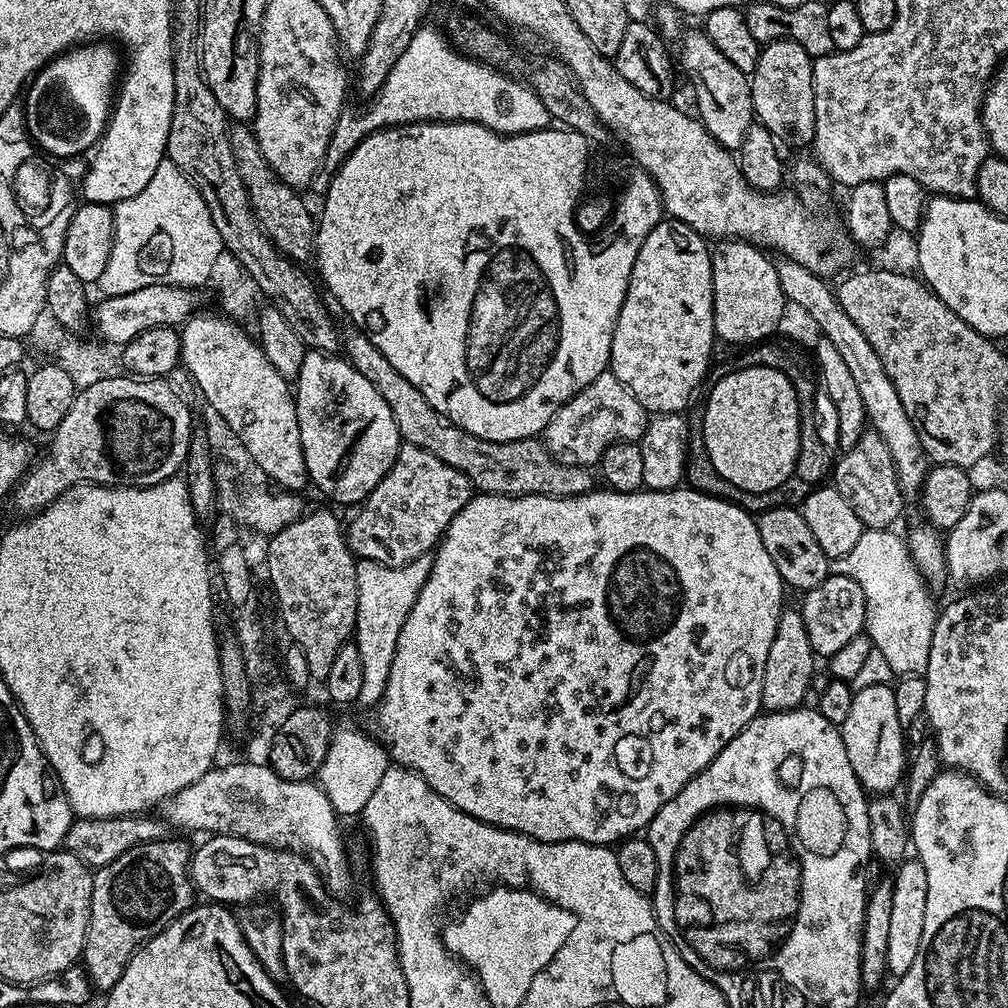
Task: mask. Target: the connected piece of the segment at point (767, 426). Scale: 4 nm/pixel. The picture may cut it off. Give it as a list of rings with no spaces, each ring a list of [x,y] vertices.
[[[774,367],[744,368],[736,369],[736,371],[728,375],[721,375],[717,380],[717,384],[712,388],[712,393],[708,396],[708,401],[703,401],[702,404],[705,410],[705,420],[702,422],[702,434],[704,435],[706,453],[708,453],[710,461],[714,464],[714,468],[718,474],[740,491],[770,491],[775,493],[788,479],[790,481],[793,479],[798,450],[800,449],[800,403],[796,397],[796,386],[793,377],[787,371]]]

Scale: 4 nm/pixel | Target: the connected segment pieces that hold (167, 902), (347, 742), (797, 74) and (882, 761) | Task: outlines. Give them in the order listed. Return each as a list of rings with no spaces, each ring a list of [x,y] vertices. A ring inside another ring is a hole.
[[[172,839],[139,844],[114,858],[114,862],[95,869],[82,967],[97,993],[107,994],[122,978],[122,970],[126,970],[140,945],[193,907],[190,847],[184,840]]]
[[[337,725],[333,729],[326,758],[316,775],[316,782],[323,789],[337,815],[350,816],[363,813],[366,802],[390,766],[390,757],[384,745],[373,735],[369,736],[354,726]]]
[[[775,40],[763,45],[756,69],[750,74],[752,111],[755,119],[766,126],[773,136],[793,136],[800,144],[808,144],[816,133],[814,114],[814,57],[806,54],[793,40]]]
[[[868,684],[865,688],[857,687],[852,693],[850,714],[846,718],[846,722],[842,722],[838,727],[855,776],[859,778],[865,791],[872,794],[888,794],[894,790],[892,788],[897,784],[899,787],[908,764],[906,754],[904,758],[904,732],[906,732],[906,728],[898,721],[898,710],[894,707],[894,694],[889,685]]]

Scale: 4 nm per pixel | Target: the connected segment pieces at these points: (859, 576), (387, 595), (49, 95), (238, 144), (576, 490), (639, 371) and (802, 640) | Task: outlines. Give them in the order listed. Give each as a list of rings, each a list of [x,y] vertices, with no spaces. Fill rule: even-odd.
[[[869,528],[862,534],[862,538],[858,538],[854,550],[831,561],[830,568],[835,575],[854,578],[854,582],[862,586],[862,594],[866,598],[864,632],[872,640],[878,656],[888,663],[889,670],[896,672],[897,677],[922,674],[930,662],[930,638],[934,634],[938,604],[932,601],[933,593],[914,566],[907,539],[901,533],[899,536],[896,530]]]
[[[432,552],[422,554],[402,566],[379,564],[373,560],[360,560],[356,566],[358,582],[358,614],[354,642],[362,657],[362,678],[366,687],[359,694],[358,702],[370,707],[378,704],[389,681],[388,671],[394,666],[394,650],[398,646],[398,634],[426,582],[432,569]]]
[[[89,42],[77,46],[62,56],[45,64],[32,77],[23,97],[26,110],[26,126],[42,150],[57,158],[76,158],[79,152],[100,143],[104,129],[108,127],[109,113],[94,97],[99,94],[102,83],[115,83],[118,70],[106,56],[112,52],[108,42]],[[116,74],[116,77],[114,78]]]
[[[236,122],[231,125],[228,137],[234,150],[236,165],[240,171],[242,182],[248,191],[252,209],[260,229],[272,239],[273,244],[280,249],[283,255],[293,262],[304,262],[313,255],[316,247],[317,221],[314,212],[308,209],[308,204],[303,200],[301,193],[292,185],[282,182],[274,174],[270,162],[262,154],[262,146],[258,146],[255,131],[247,123]]]
[[[348,326],[342,332],[342,352],[349,364],[390,406],[390,414],[394,414],[394,422],[400,431],[400,438],[404,444],[413,444],[430,454],[434,458],[442,458],[446,466],[454,466],[454,470],[462,470],[466,478],[472,483],[473,489],[480,492],[493,492],[499,496],[577,496],[583,492],[593,491],[592,476],[585,465],[566,466],[560,464],[550,454],[543,439],[511,440],[510,442],[490,442],[462,430],[454,422],[447,420],[413,384],[406,382],[394,366],[390,366],[386,354],[370,342],[367,334],[358,327]]]
[[[662,218],[658,226],[646,234],[646,242],[642,242],[642,250],[638,250],[628,293],[614,326],[610,370],[649,413],[680,414],[693,403],[692,391],[703,382],[708,372],[708,363],[712,360],[712,343],[717,343],[717,340],[709,241],[681,220]]]
[[[785,607],[778,618],[778,630],[774,630],[774,642],[770,642],[770,654],[766,654],[766,670],[762,674],[762,698],[760,707],[765,713],[785,712],[801,707],[810,696],[811,676],[818,670],[818,657],[810,646],[810,634],[806,634],[806,622],[795,607]]]

